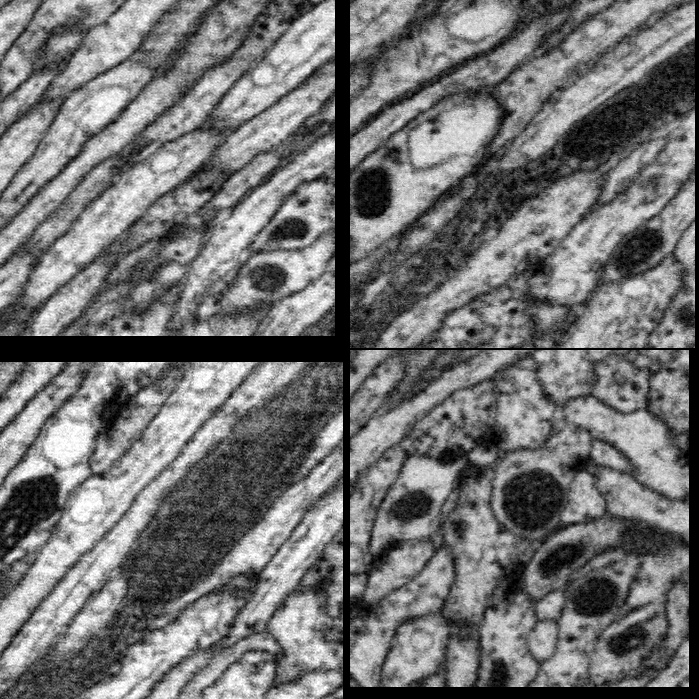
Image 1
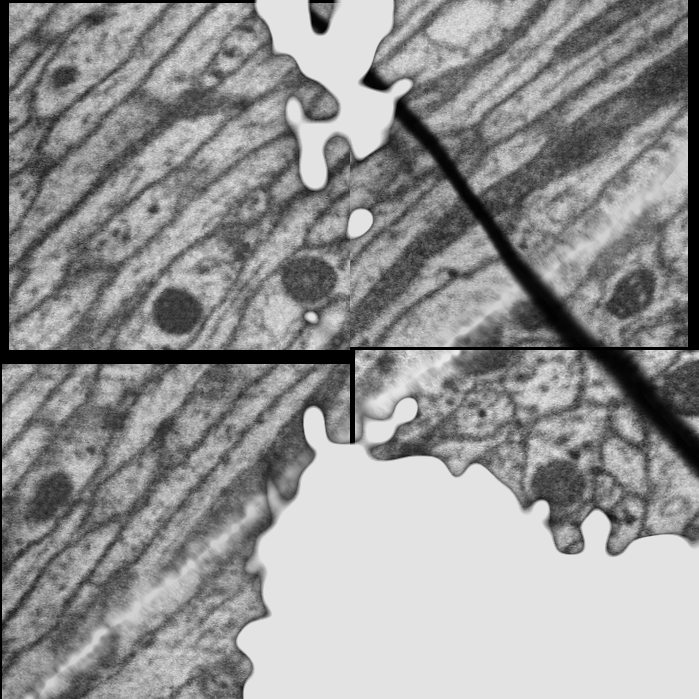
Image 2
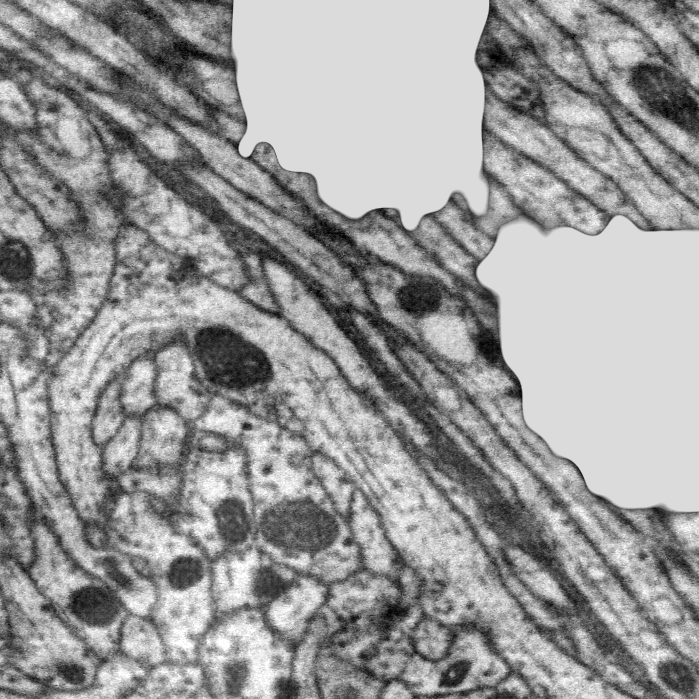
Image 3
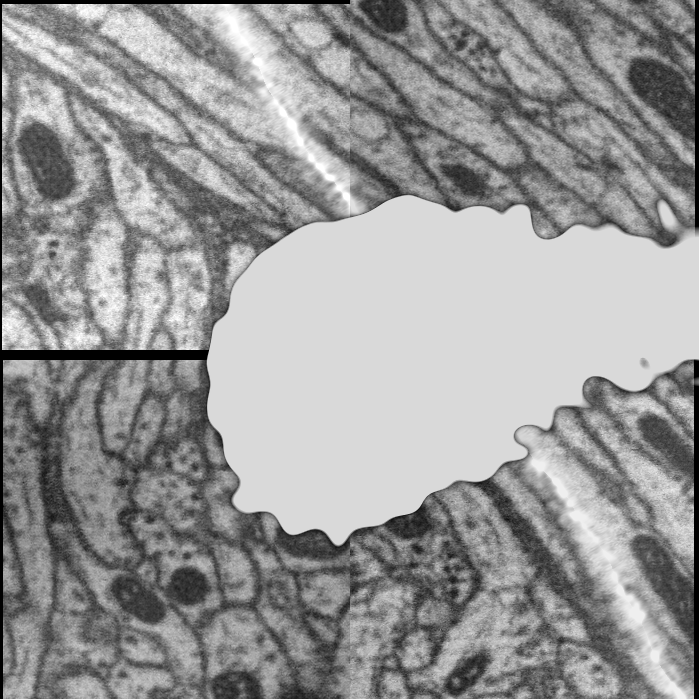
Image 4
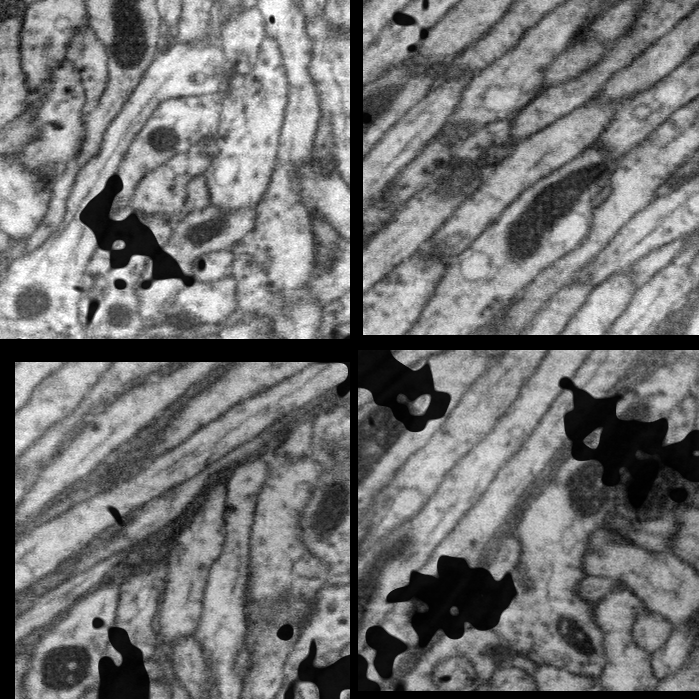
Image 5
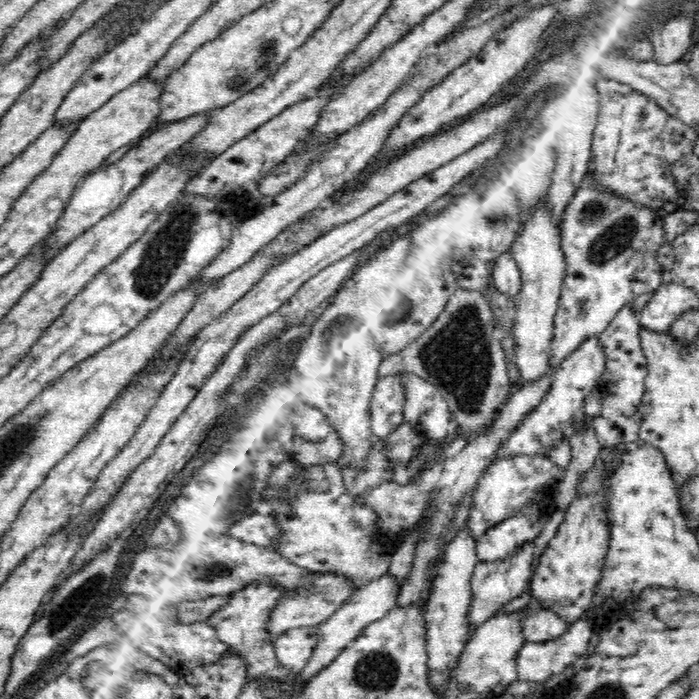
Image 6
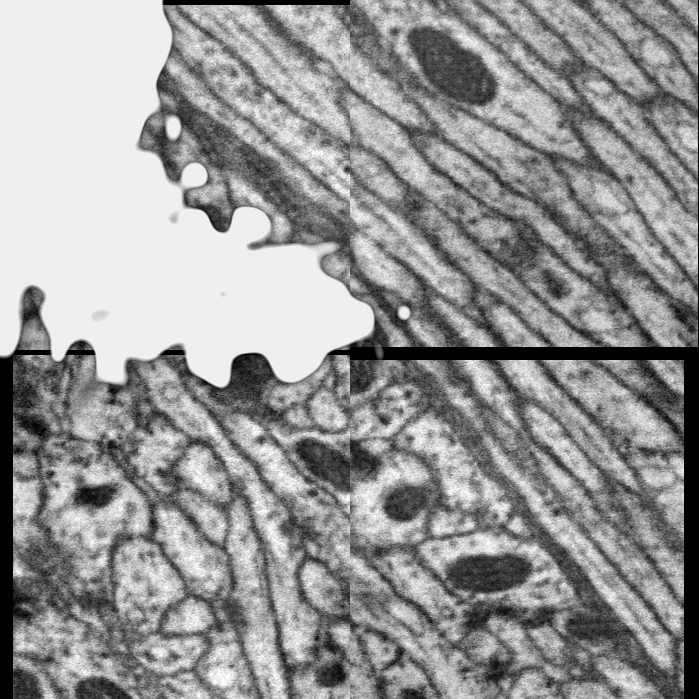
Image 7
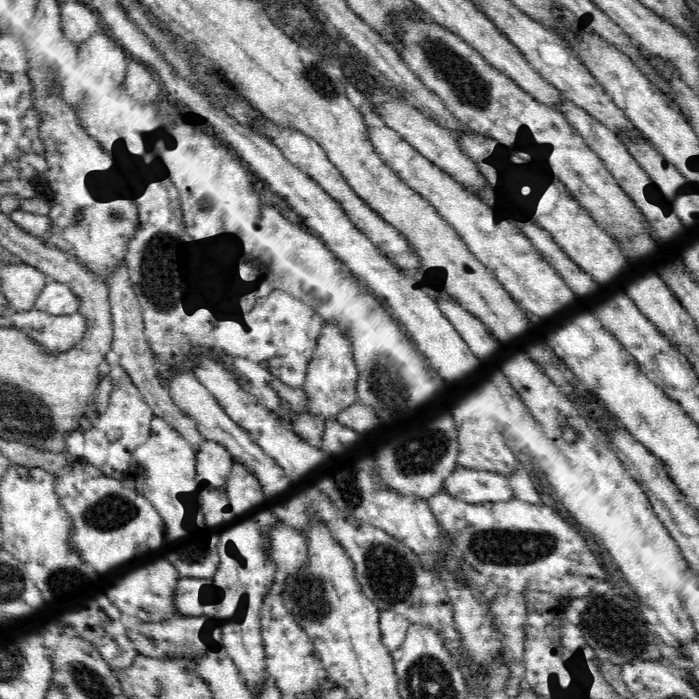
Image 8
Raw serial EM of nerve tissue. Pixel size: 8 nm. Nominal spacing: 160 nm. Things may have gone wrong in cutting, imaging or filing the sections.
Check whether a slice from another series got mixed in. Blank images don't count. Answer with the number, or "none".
none

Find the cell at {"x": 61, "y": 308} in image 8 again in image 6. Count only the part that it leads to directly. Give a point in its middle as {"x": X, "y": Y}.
{"x": 668, "y": 301}

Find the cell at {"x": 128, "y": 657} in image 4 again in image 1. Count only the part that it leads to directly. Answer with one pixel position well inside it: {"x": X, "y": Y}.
{"x": 542, "y": 639}

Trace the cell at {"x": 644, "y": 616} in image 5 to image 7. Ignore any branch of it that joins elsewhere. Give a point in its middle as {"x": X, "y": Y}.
{"x": 382, "y": 651}

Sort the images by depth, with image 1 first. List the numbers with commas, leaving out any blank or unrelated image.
1, 2, 3, 4, 5, 6, 7, 8

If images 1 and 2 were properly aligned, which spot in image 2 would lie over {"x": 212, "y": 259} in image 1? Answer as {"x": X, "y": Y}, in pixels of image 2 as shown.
{"x": 256, "y": 258}

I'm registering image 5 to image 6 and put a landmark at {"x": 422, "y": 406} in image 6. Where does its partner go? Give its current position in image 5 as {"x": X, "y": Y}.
{"x": 76, "y": 39}

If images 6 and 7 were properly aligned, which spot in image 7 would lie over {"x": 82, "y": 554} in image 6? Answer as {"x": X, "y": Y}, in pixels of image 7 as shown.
{"x": 605, "y": 570}

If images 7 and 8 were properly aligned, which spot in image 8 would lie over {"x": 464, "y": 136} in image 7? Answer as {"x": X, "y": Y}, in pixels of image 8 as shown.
{"x": 463, "y": 141}

